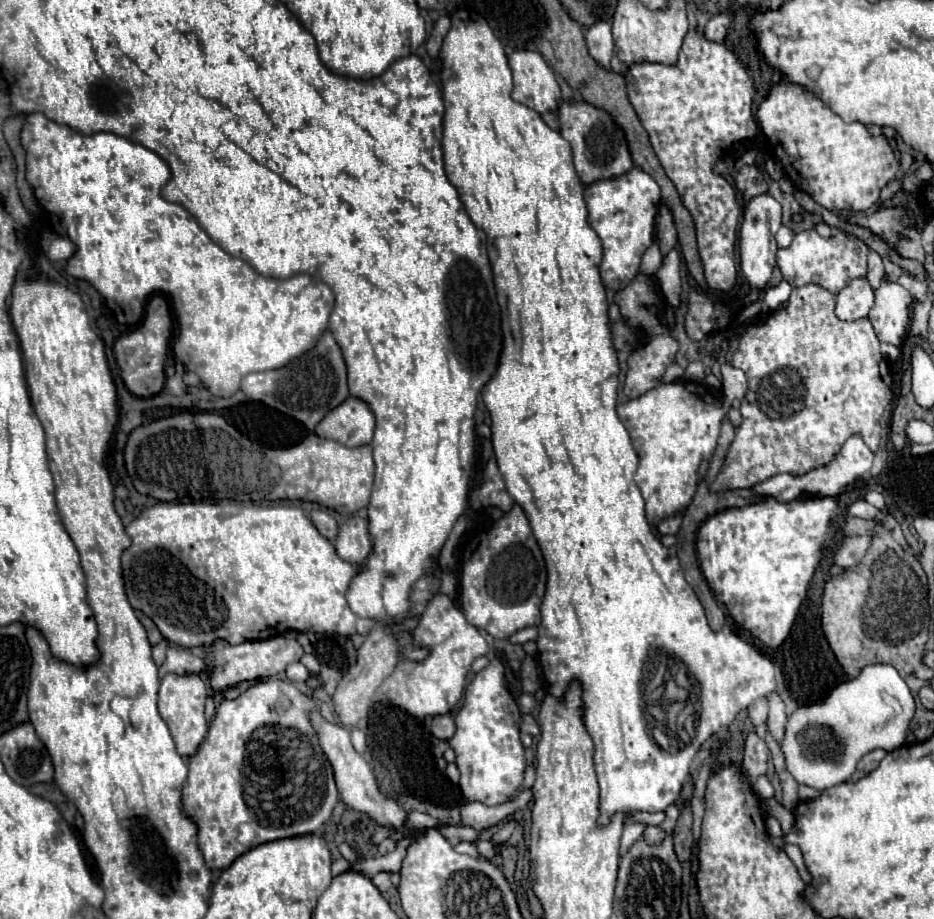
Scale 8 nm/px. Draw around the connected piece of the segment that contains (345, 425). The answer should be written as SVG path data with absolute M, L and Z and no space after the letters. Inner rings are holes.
M349 396L341 402L321 424L315 428L315 434L321 438L331 438L343 446L355 448L369 444L375 430L375 416L369 404L361 398Z

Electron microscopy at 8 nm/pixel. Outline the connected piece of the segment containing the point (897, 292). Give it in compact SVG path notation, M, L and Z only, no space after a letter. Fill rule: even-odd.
M883 282L881 288L875 290L875 304L868 318L881 342L895 346L903 342L909 326L911 302L911 294L899 284Z

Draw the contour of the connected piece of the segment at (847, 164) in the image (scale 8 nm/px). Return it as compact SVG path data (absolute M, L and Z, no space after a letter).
M785 82L777 84L771 90L769 98L757 108L755 116L765 136L775 146L781 146L793 158L793 168L799 174L795 176L799 188L803 188L815 202L819 202L827 210L853 210L853 212L869 210L879 200L881 188L889 180L893 180L899 170L895 152L883 134L873 136L861 122L851 122L851 124L843 122L821 98L817 98L813 92L797 84L785 84Z

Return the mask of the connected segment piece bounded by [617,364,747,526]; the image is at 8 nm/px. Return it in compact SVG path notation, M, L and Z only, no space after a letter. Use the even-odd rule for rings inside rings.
M723 364L723 394L725 394L725 402L719 406L717 398L713 392L709 392L703 384L695 384L695 382L671 382L671 384L659 384L657 388L645 392L643 396L629 400L625 404L621 404L617 408L621 422L625 424L629 436L633 438L633 446L639 454L639 468L635 472L635 484L641 490L641 496L645 498L645 514L649 524L657 526L663 518L683 510L695 490L697 490L697 468L701 464L701 460L711 458L713 450L717 446L719 440L719 428L721 428L721 420L725 418L727 410L731 406L739 408L743 396L745 396L745 374L739 368L733 368L731 364Z

